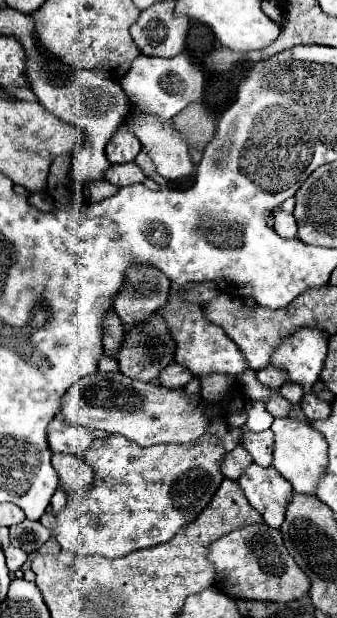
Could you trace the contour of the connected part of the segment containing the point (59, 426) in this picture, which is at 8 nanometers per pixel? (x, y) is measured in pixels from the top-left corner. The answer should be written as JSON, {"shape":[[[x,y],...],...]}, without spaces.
{"shape":[[[59,417],[47,429],[47,441],[51,451],[67,453],[73,457],[83,457],[95,439],[99,437],[93,429],[81,425],[67,425],[67,421]]]}

